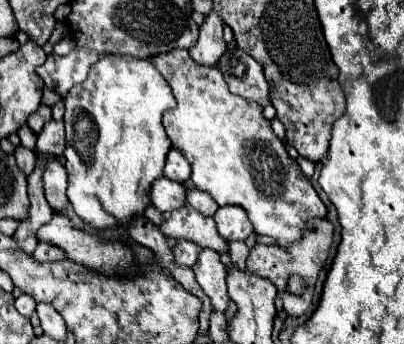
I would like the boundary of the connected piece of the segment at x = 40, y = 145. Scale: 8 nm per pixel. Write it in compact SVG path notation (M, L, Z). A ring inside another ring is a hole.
M51 120L41 134L37 136L37 150L61 156L65 150L65 130L63 130L63 120Z

